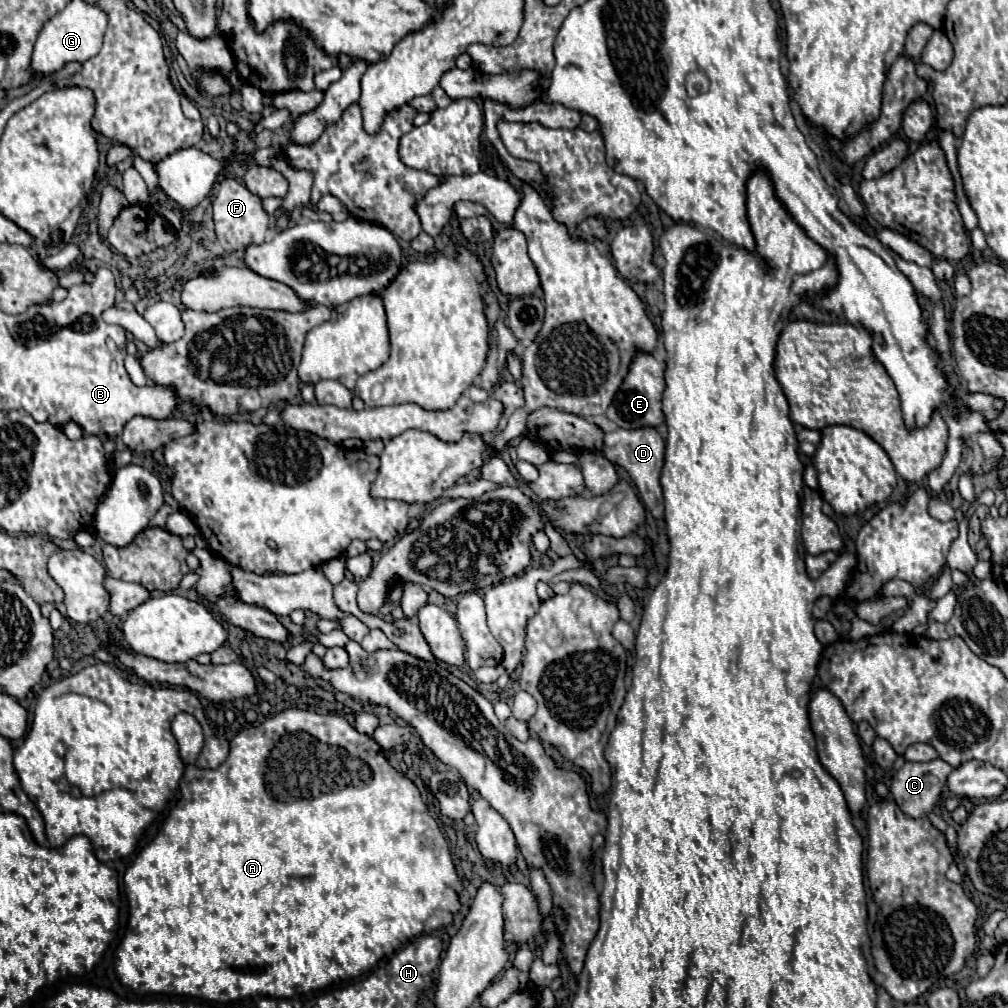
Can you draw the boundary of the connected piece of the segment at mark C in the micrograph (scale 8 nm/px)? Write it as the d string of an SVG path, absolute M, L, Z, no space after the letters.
M940 758L926 764L906 762L894 774L890 792L906 816L922 818L932 812L950 772L952 766Z

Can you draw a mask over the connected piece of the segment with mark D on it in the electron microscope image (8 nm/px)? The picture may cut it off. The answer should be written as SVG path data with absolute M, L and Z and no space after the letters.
M605 415L588 418L604 430L604 448L602 454L630 474L636 484L640 498L656 520L664 518L664 498L660 498L660 470L664 468L664 438L656 428L640 428L640 430L622 430Z

